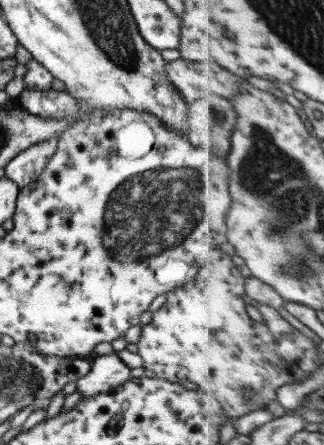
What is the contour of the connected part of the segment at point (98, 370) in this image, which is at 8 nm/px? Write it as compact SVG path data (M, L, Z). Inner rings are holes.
M116 353L100 355L92 362L90 372L76 381L81 399L122 386L130 380L130 369Z

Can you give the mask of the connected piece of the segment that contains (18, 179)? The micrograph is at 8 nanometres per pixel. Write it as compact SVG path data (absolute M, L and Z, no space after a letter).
M52 138L20 152L5 166L5 177L16 182L20 190L36 182L55 155L58 140L59 138Z

